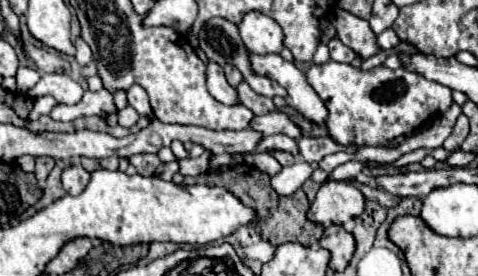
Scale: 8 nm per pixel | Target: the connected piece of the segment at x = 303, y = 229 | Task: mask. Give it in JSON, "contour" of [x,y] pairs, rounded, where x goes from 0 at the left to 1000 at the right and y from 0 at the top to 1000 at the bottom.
{"contour":[[[492,594],[479,616],[458,623],[458,674],[475,681],[500,725],[508,725],[508,739],[517,739],[542,768],[542,783],[546,783],[542,833],[546,833],[550,862],[559,862],[571,891],[584,891],[596,877],[626,877],[626,884],[651,891],[651,884],[667,877],[667,862],[676,855],[676,819],[659,812],[642,790],[642,761],[646,761],[642,703],[634,688],[621,688],[609,710],[579,710],[579,696],[567,681],[563,652],[567,652],[563,630],[550,630],[517,594]]]}

